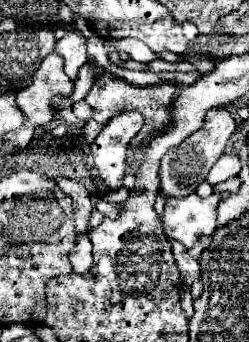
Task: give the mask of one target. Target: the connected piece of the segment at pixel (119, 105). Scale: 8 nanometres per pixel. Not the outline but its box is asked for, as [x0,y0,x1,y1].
[85,73,175,145]

